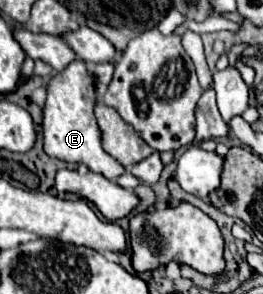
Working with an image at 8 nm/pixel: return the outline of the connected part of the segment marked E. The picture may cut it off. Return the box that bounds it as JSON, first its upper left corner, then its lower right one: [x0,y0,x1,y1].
[43,60,125,180]

